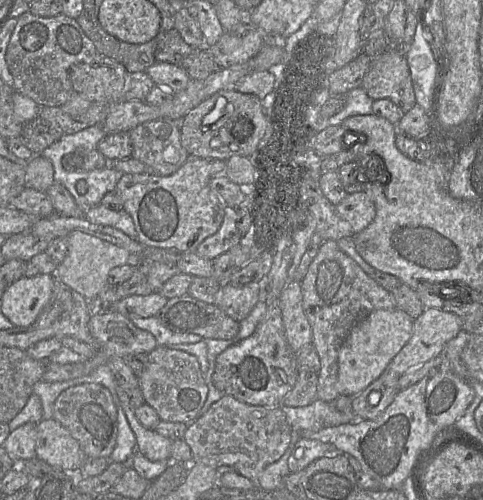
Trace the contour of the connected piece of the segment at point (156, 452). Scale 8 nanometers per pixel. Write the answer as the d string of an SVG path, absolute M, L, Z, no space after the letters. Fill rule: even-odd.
M118 386L117 396L127 421L136 438L136 451L152 462L171 460L172 441L156 433L154 430L143 427L137 420L134 410L130 407L125 390Z

